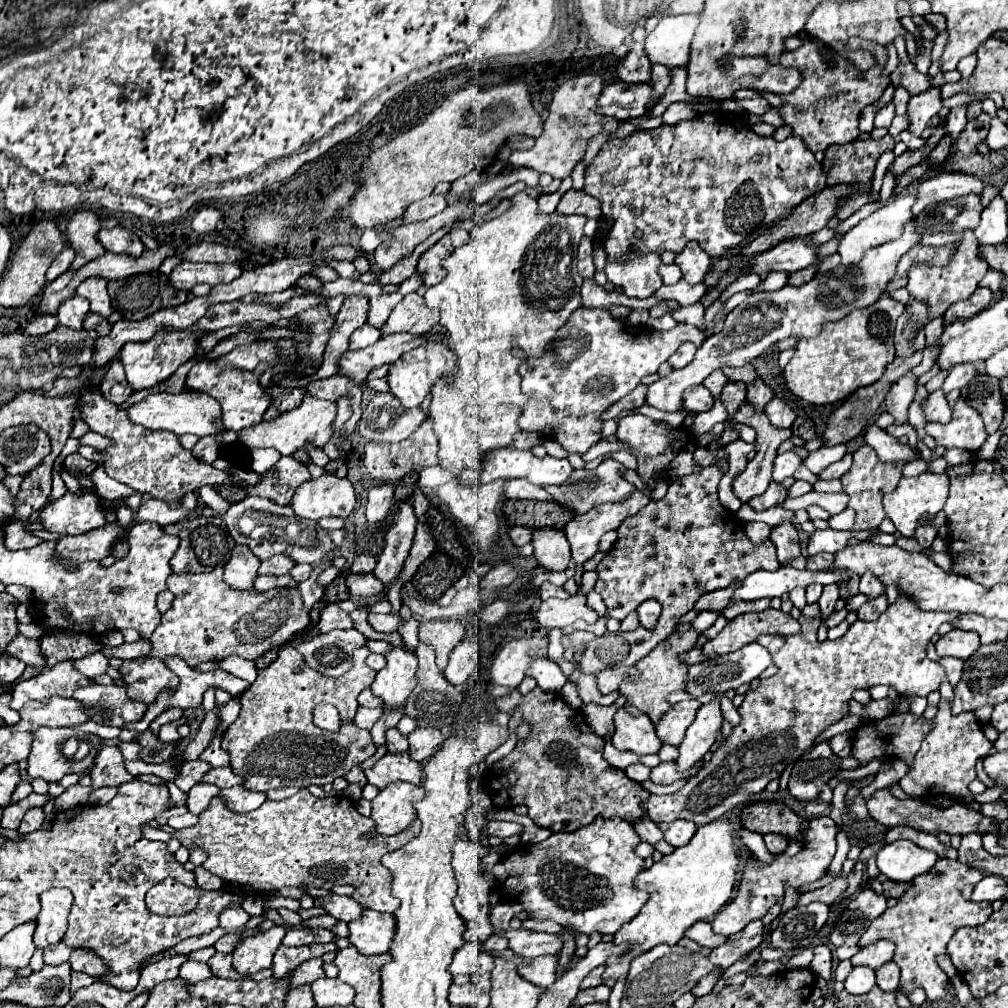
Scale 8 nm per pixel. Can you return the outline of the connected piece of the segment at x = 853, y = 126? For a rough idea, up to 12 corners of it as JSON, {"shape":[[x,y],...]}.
{"shape":[[817,40],[781,56],[803,82],[779,110],[811,152],[859,136],[861,110],[889,84],[887,48],[859,72]]}

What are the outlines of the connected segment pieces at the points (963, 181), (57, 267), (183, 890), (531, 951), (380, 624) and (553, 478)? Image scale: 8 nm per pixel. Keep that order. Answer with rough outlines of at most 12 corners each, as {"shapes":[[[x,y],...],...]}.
{"shapes":[[[963,172],[925,178],[913,214],[929,204],[983,194],[987,180]],[[67,244],[49,266],[47,282],[67,272],[75,250]],[[172,878],[153,886],[145,904],[159,916],[195,910],[205,890]],[[525,928],[497,932],[509,938],[509,948],[523,956],[557,954],[559,934]],[[403,604],[399,614],[368,614],[377,632],[397,632],[413,618]],[[501,448],[483,460],[481,482],[525,478],[563,484],[567,458],[535,458],[529,450]]]}

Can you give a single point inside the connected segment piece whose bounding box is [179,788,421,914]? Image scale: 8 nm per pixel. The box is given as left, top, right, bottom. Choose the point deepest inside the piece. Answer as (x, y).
(305, 841)

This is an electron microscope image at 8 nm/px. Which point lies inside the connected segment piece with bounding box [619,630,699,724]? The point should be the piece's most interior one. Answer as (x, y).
(662, 671)

